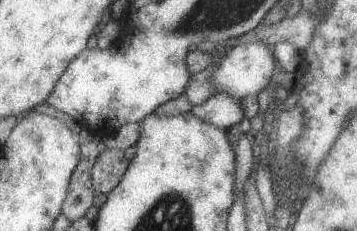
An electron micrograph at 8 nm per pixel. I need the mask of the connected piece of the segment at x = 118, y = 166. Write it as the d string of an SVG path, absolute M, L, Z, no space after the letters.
M108 148L101 152L93 166L93 189L96 194L110 193L121 181L128 165L129 161L121 150Z

